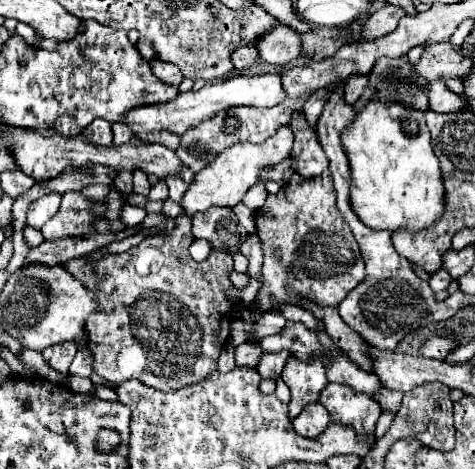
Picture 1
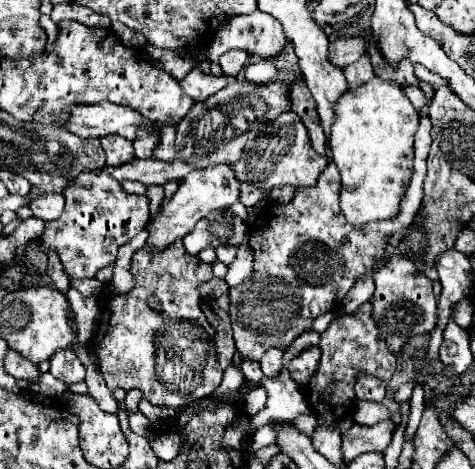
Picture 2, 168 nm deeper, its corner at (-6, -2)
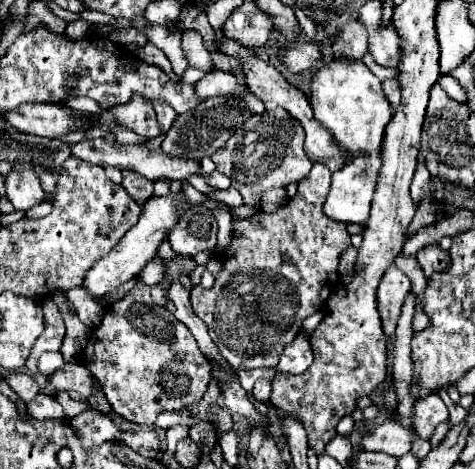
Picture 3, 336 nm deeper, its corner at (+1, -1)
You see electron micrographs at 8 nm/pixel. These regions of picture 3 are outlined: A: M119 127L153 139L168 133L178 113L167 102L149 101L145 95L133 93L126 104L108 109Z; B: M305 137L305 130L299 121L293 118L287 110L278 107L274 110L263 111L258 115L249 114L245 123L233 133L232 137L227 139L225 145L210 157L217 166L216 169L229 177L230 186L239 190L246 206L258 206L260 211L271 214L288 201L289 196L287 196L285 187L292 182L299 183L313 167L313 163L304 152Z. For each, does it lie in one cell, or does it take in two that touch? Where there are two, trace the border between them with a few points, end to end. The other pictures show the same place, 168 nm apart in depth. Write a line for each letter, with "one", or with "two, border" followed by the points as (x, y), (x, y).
A: two, border (152, 101), (156, 120), (162, 133)
B: two, border (284, 187), (282, 185), (266, 189), (259, 196), (258, 205)

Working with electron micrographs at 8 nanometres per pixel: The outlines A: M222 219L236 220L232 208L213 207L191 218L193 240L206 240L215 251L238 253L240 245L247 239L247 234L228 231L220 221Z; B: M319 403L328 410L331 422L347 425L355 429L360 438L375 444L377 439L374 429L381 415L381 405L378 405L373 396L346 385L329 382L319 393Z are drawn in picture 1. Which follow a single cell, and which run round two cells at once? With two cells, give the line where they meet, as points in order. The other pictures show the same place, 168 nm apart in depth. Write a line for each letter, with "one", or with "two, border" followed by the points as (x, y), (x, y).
A: one
B: one

